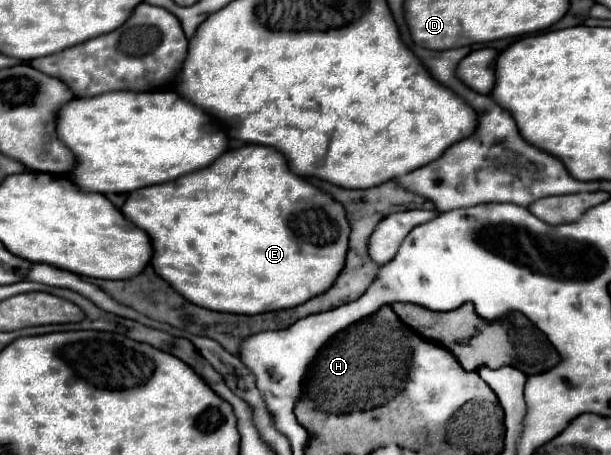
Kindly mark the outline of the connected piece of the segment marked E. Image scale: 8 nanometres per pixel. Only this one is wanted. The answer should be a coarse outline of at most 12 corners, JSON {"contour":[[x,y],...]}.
{"contour":[[240,146],[120,210],[216,312],[286,310],[344,268],[342,204]]}

